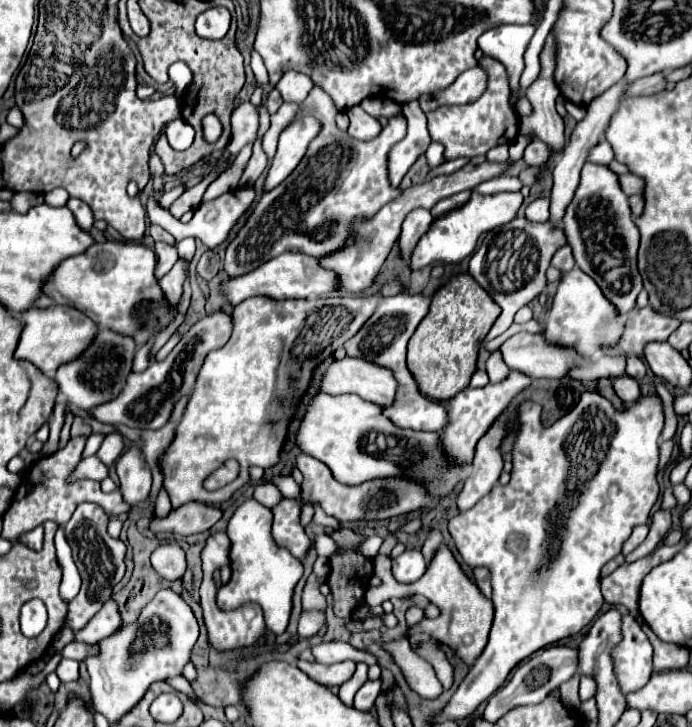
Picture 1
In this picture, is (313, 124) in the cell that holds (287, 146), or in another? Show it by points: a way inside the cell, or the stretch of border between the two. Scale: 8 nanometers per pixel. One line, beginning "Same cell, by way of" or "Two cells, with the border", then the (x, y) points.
Same cell, by way of (302, 140)

